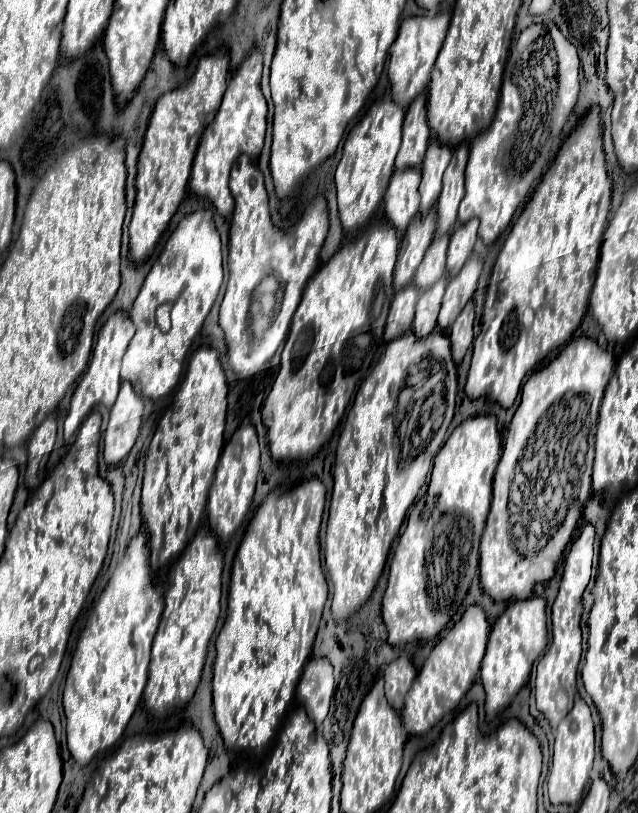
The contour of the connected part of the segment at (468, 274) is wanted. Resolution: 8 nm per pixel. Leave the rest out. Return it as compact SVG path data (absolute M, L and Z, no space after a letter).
M473 254L473 258L469 258L469 262L465 262L465 266L461 268L461 274L457 274L457 278L449 280L447 292L443 296L443 306L439 312L439 322L437 322L439 328L447 330L455 322L455 318L463 310L463 306L473 298L481 268L483 268L481 258L477 254Z

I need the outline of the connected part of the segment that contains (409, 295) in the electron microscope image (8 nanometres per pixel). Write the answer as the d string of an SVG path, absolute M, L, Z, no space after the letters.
M405 286L405 290L397 290L389 308L387 324L385 324L385 342L397 338L399 334L411 328L415 318L415 304L419 298L417 286Z

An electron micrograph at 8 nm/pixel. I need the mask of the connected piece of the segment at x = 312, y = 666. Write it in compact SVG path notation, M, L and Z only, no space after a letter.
M309 658L297 684L297 698L305 706L309 720L319 728L327 716L329 702L333 698L333 668L325 658Z

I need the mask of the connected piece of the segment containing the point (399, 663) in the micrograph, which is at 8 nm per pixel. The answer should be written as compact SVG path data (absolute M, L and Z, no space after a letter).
M397 658L383 670L385 678L385 696L389 704L399 712L403 708L403 698L407 690L411 688L411 682L415 678L415 666L411 658Z

